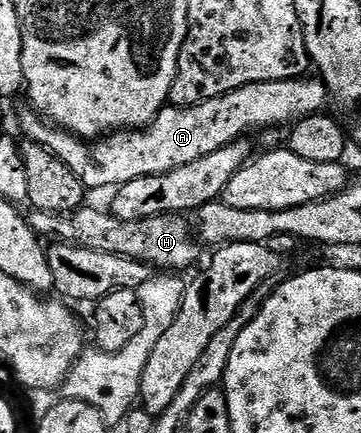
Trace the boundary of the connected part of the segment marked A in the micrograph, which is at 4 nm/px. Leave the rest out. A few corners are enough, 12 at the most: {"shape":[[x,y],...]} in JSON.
{"shape":[[306,75],[174,105],[144,129],[88,140],[36,112],[21,121],[85,184],[175,171],[252,129],[322,112]]}

